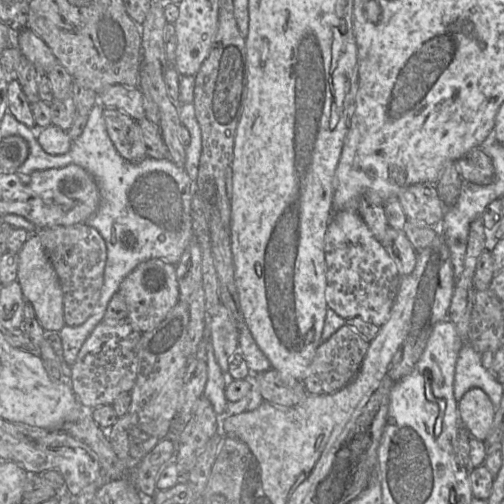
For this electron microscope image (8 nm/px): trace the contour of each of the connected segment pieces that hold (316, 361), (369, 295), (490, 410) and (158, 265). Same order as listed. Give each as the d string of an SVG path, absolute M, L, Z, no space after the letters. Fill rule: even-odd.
M348 325L340 327L330 338L322 342L308 368L303 385L308 394L334 393L353 380L367 353L369 343L356 330Z
M356 211L333 213L325 234L327 305L343 319L361 318L381 327L385 324L396 298L401 276L385 248L375 239Z
M481 388L469 389L458 402L459 419L471 437L486 440L492 427L495 408Z
M157 258L141 262L121 282L118 293L124 297L128 308L126 321L140 333L150 331L179 301L175 265Z

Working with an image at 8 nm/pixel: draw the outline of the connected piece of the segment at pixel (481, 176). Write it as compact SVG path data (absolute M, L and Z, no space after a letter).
M474 148L455 161L464 183L488 185L494 180L492 160L481 148Z

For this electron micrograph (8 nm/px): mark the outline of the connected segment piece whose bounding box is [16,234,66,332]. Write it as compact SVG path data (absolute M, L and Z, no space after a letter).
M30 234L23 244L18 252L18 262L16 281L20 284L26 301L33 305L36 319L46 332L59 332L66 325L64 321L63 291L58 276L36 234Z

